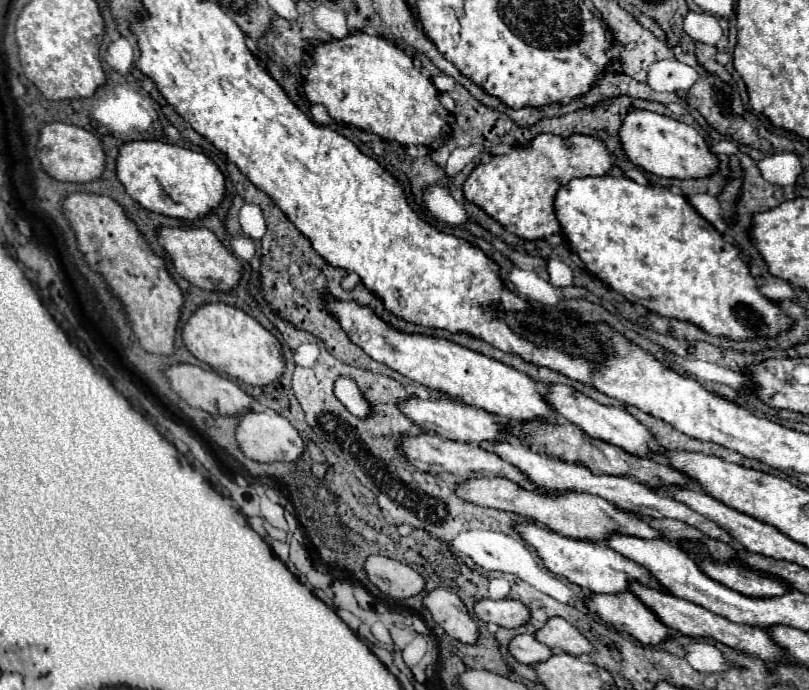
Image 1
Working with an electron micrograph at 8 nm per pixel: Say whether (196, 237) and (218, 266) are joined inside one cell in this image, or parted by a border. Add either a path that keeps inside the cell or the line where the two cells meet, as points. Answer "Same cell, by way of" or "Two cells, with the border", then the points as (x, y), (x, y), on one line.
Same cell, by way of (209, 239), (216, 251)

